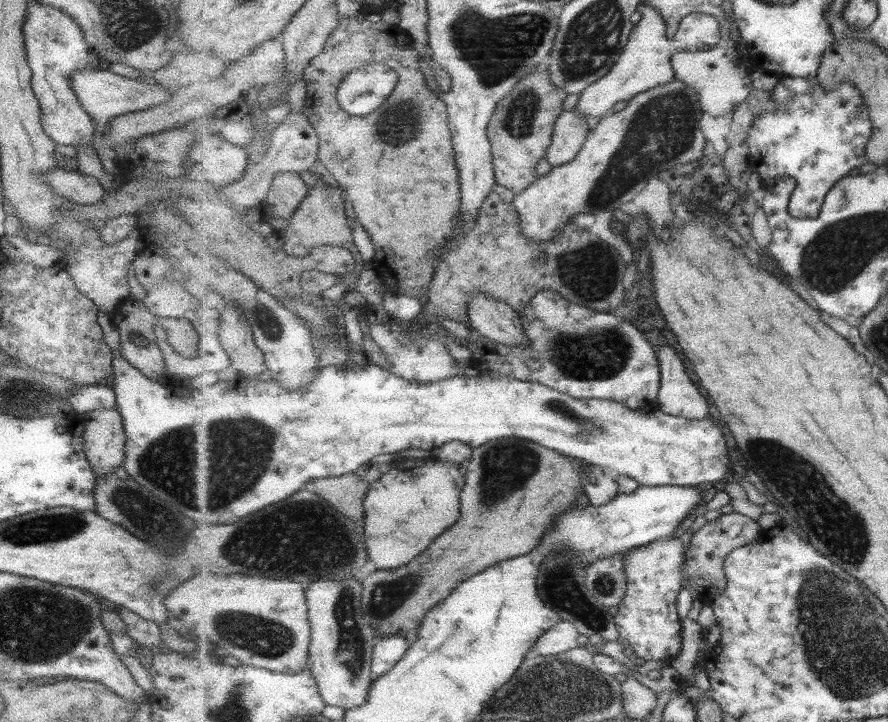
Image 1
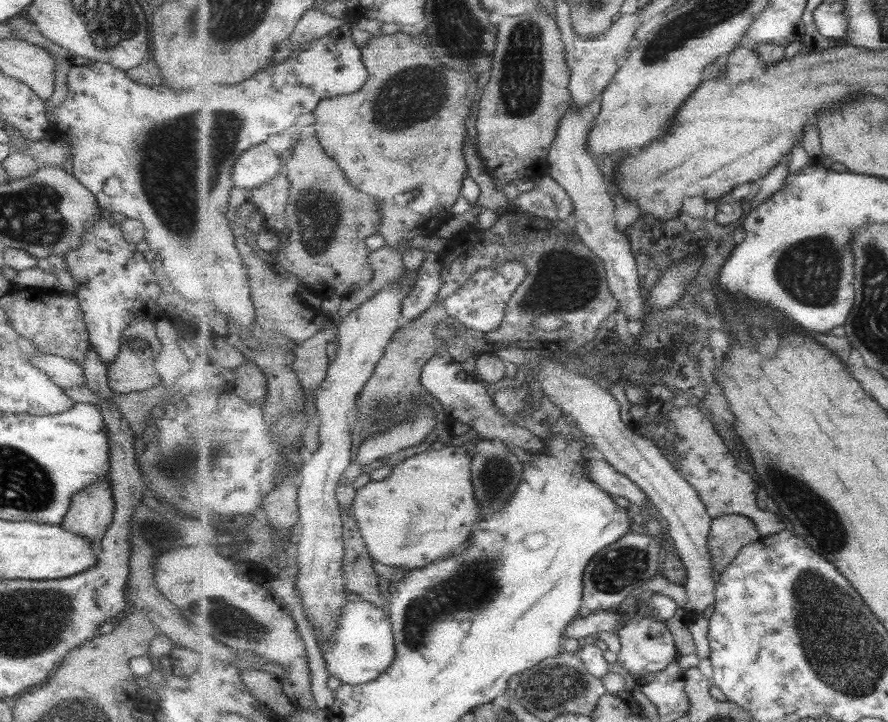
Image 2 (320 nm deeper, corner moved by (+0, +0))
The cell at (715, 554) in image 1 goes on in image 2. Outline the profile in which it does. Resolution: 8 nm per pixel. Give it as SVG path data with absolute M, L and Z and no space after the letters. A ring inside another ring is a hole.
M727 514L713 519L708 540L711 568L719 574L723 573L739 551L760 536L757 525L746 516Z

